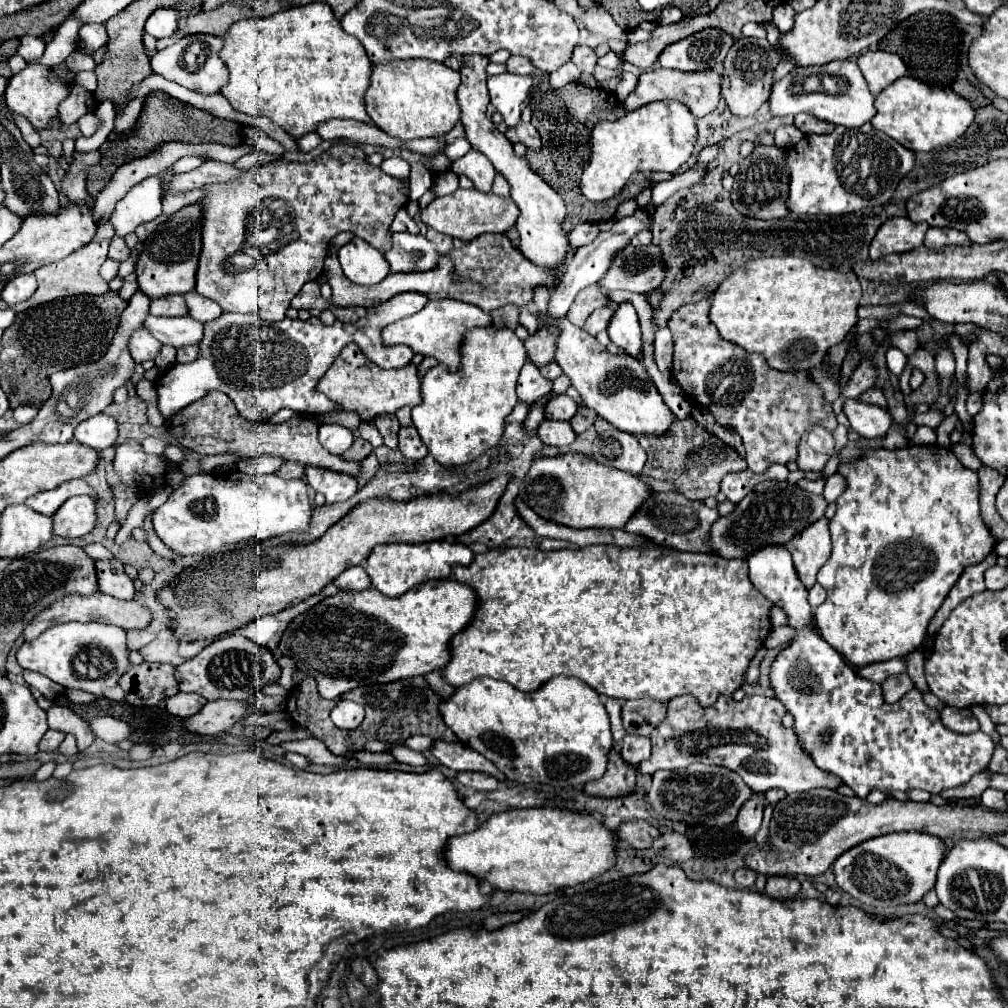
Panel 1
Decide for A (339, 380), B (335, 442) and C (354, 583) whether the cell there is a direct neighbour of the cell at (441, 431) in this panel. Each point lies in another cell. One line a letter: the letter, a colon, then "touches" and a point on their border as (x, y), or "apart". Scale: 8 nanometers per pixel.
A: touches (419, 393)
B: apart
C: apart

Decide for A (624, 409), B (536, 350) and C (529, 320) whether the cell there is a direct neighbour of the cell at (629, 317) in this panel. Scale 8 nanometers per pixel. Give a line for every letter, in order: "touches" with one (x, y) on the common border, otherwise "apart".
A: touches (630, 355)
B: apart
C: apart

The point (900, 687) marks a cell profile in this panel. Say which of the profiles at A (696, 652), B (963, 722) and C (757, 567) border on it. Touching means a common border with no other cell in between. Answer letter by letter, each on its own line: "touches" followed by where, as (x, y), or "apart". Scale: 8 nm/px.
A: apart
B: apart
C: touches (896, 701)

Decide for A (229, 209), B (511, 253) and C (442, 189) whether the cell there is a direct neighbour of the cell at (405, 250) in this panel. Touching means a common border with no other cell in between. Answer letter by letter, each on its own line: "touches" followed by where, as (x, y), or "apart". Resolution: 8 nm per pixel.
A: touches (390, 244)
B: touches (419, 271)
C: apart

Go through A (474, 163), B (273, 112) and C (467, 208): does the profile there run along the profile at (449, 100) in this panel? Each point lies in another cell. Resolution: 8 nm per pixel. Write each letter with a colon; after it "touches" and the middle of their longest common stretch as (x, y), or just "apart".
A: apart
B: touches (365, 92)
C: apart

